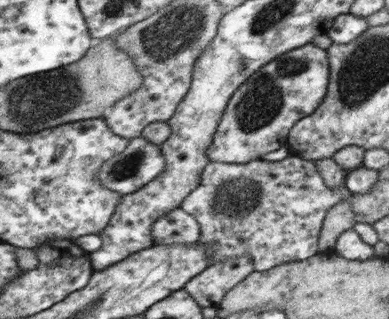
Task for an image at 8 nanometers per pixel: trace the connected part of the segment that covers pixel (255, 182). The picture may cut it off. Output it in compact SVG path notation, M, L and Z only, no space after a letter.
M290 154L275 162L264 159L246 163L210 162L201 175L201 184L185 198L180 207L200 223L201 241L198 245L205 246L209 252L211 265L250 256L256 270L263 272L286 262L305 261L318 254L318 232L326 212L352 195L345 185L334 188L326 186L318 174L315 161Z

